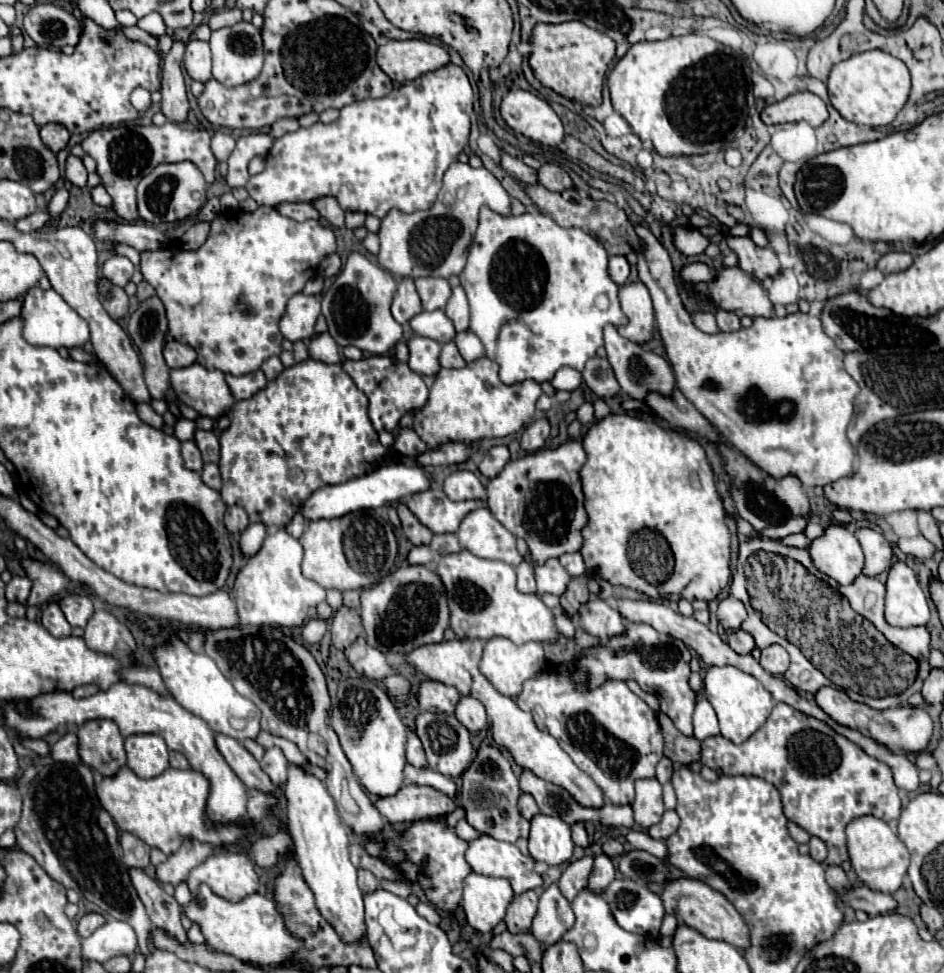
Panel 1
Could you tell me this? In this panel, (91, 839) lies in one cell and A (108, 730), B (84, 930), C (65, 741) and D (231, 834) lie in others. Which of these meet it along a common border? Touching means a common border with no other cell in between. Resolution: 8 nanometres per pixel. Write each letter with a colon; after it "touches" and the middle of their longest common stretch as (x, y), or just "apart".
A: touches (88, 765)
B: touches (102, 913)
C: touches (65, 761)
D: touches (104, 808)

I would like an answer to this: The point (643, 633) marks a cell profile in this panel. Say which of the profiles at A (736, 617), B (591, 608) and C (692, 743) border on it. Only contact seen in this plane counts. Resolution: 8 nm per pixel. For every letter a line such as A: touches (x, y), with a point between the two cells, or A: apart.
A: apart
B: touches (618, 635)
C: touches (675, 725)

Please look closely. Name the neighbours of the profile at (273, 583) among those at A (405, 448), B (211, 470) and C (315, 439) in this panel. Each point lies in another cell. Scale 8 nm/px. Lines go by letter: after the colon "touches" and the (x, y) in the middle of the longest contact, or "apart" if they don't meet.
A: apart
B: apart
C: touches (276, 527)

